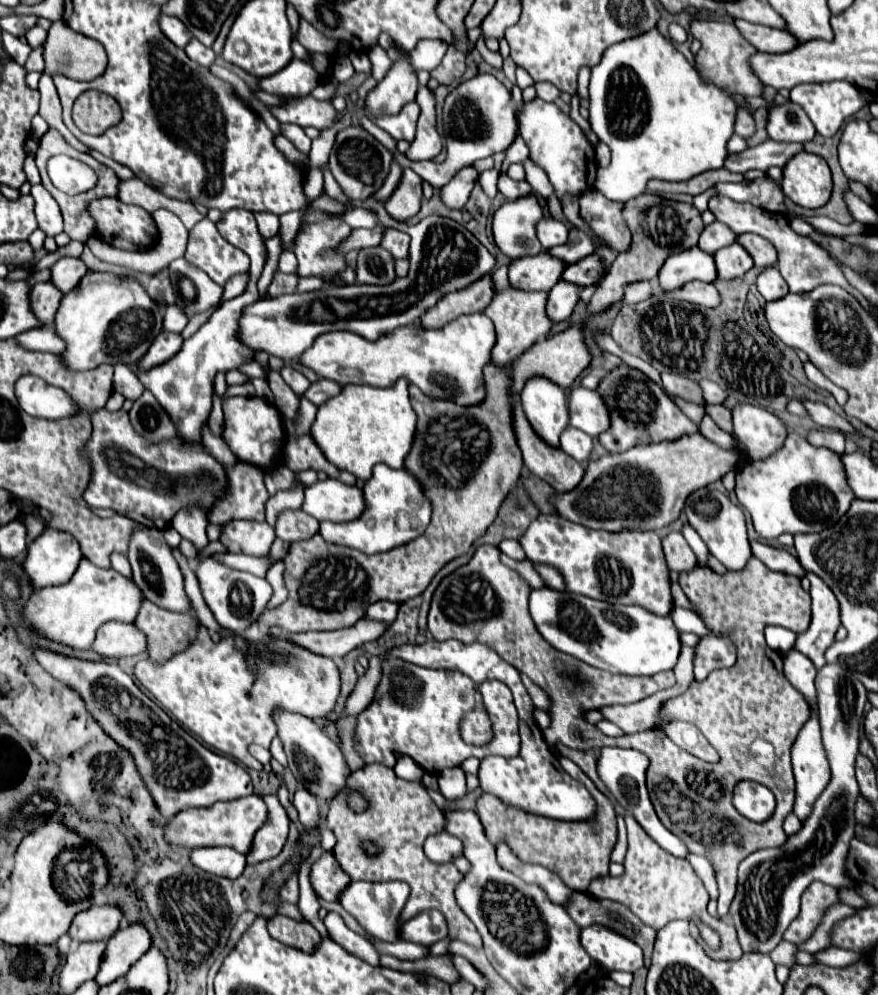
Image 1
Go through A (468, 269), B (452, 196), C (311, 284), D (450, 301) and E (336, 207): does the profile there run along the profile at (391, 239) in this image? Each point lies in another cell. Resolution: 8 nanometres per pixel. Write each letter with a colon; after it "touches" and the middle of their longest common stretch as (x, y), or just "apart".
A: touches (406, 233)
B: apart
C: apart
D: apart
E: apart

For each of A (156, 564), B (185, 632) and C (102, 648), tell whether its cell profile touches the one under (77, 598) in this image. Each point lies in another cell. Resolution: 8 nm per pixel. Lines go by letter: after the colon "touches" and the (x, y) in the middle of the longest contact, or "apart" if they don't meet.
A: touches (137, 587)
B: touches (138, 609)
C: touches (105, 623)

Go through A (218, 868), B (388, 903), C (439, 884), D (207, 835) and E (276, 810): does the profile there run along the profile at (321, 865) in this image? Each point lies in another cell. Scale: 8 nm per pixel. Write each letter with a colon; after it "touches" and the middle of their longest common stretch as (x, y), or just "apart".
A: apart
B: touches (342, 890)
C: touches (340, 866)
D: apart
E: apart

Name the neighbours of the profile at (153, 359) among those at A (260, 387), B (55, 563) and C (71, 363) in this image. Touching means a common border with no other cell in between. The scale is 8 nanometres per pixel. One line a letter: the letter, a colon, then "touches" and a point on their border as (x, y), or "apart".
A: apart
B: apart
C: touches (148, 348)

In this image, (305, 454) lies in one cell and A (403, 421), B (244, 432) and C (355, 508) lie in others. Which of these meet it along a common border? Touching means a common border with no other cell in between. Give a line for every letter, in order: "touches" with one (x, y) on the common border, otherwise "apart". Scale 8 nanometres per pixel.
A: touches (327, 459)
B: touches (282, 448)
C: touches (341, 481)

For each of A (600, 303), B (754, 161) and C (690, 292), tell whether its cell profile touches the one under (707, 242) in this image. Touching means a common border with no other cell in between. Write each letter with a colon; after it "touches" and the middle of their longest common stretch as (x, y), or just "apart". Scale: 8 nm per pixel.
A: touches (699, 235)
B: apart
C: apart

